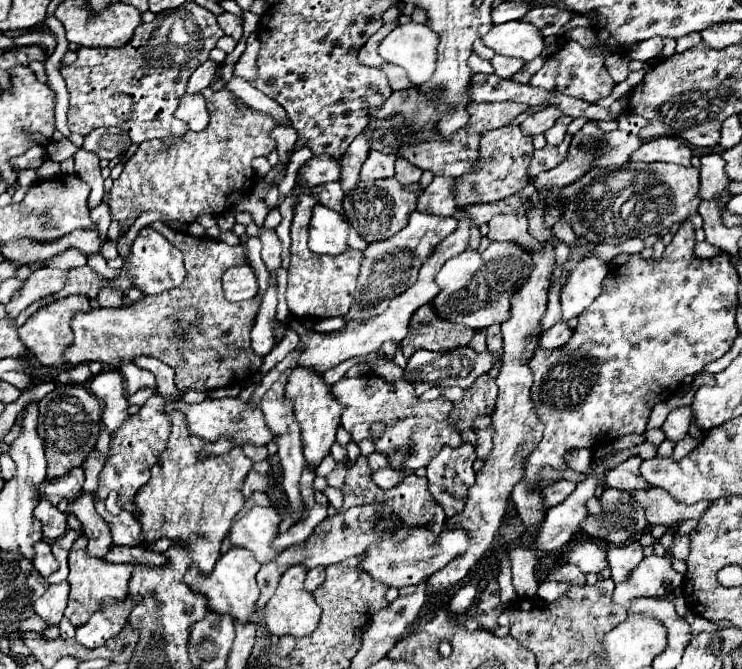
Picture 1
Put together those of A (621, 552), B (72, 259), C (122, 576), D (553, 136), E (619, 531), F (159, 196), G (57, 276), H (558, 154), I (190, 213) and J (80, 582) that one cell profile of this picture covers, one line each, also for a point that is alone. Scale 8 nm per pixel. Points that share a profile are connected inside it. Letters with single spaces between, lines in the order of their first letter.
A
B
C J
D
E
F I
G
H

